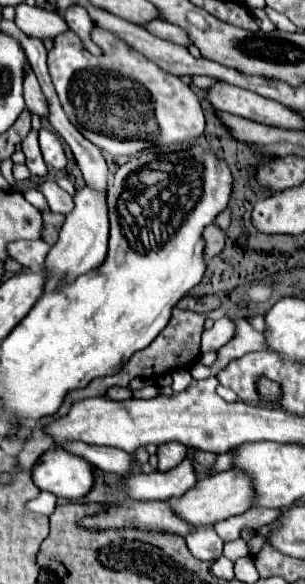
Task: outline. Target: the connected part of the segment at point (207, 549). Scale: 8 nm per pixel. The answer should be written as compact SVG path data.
M196 528L186 536L186 546L194 558L212 560L222 554L224 542L218 538L214 528Z

